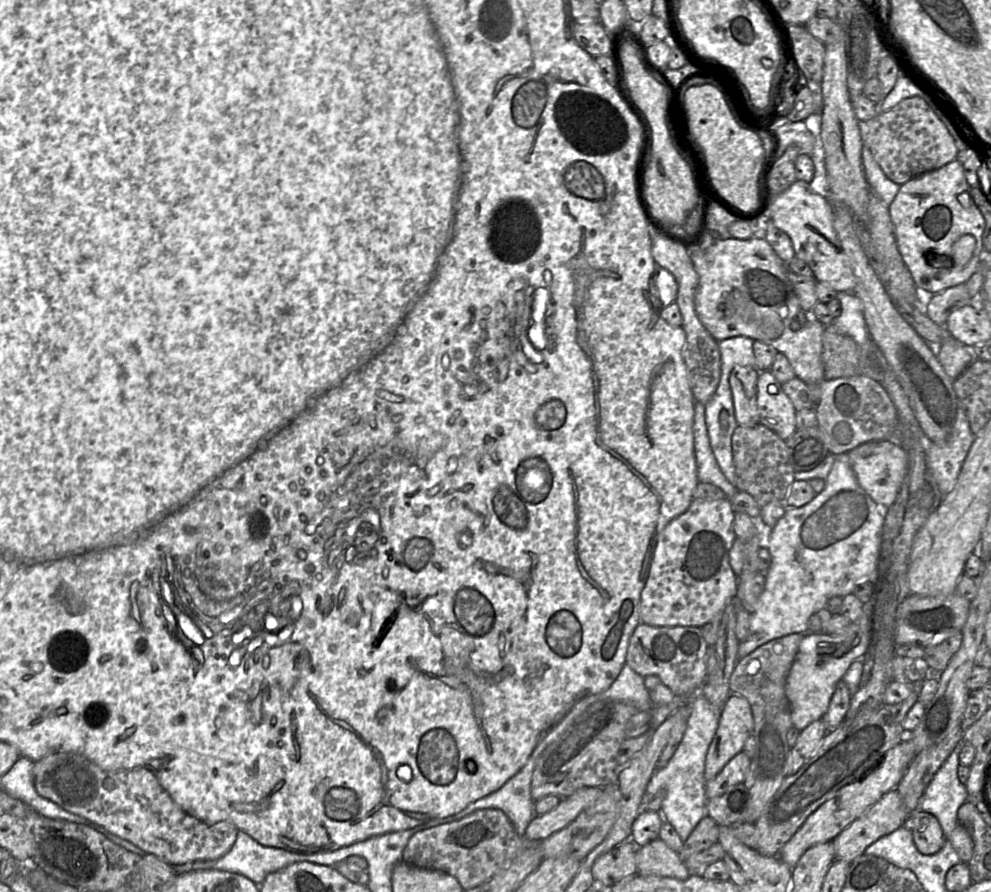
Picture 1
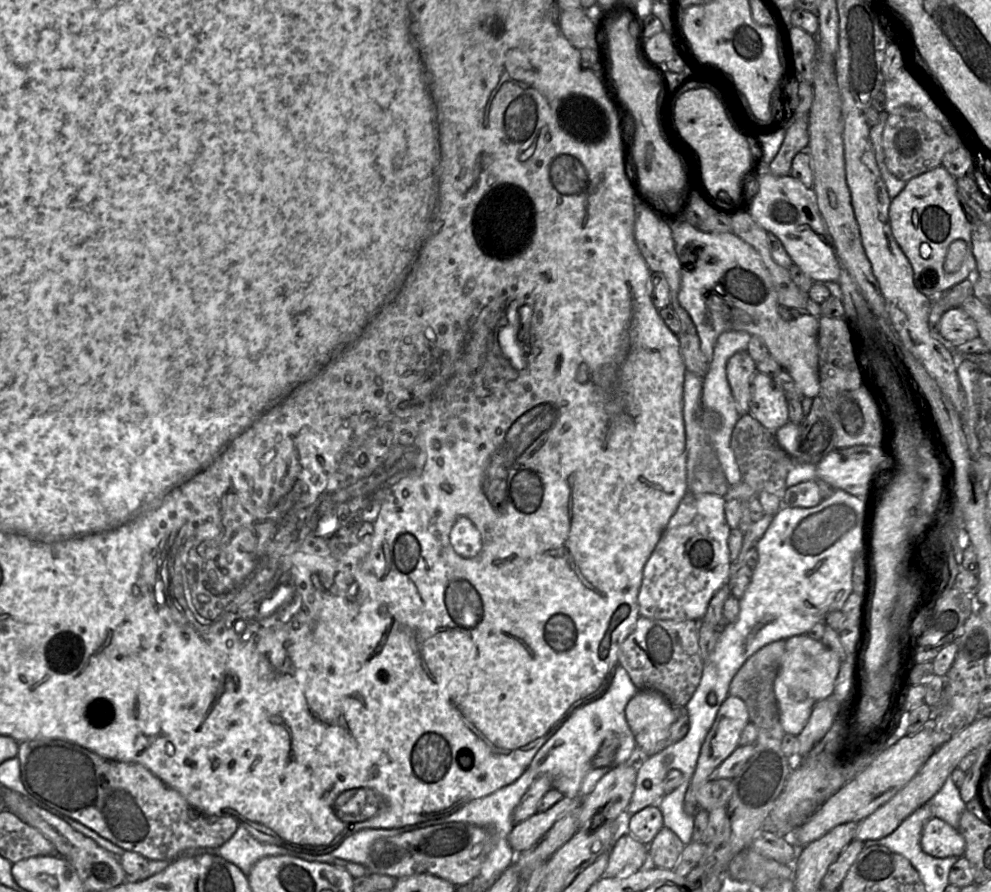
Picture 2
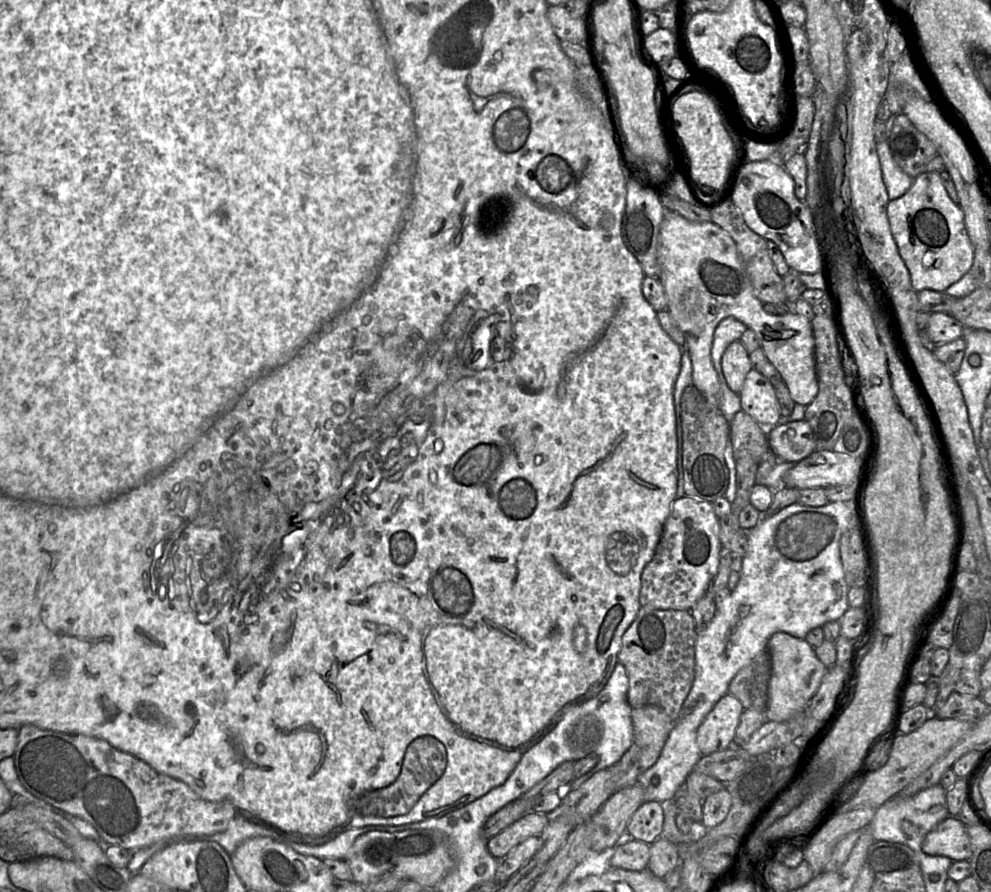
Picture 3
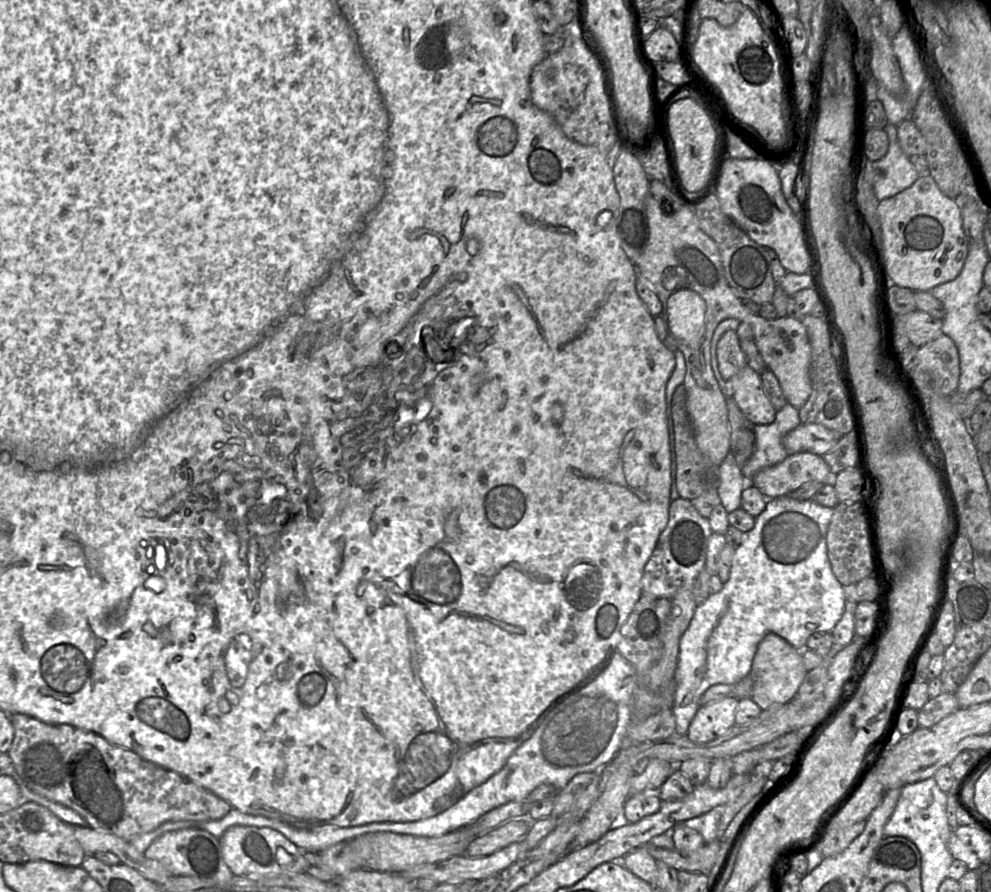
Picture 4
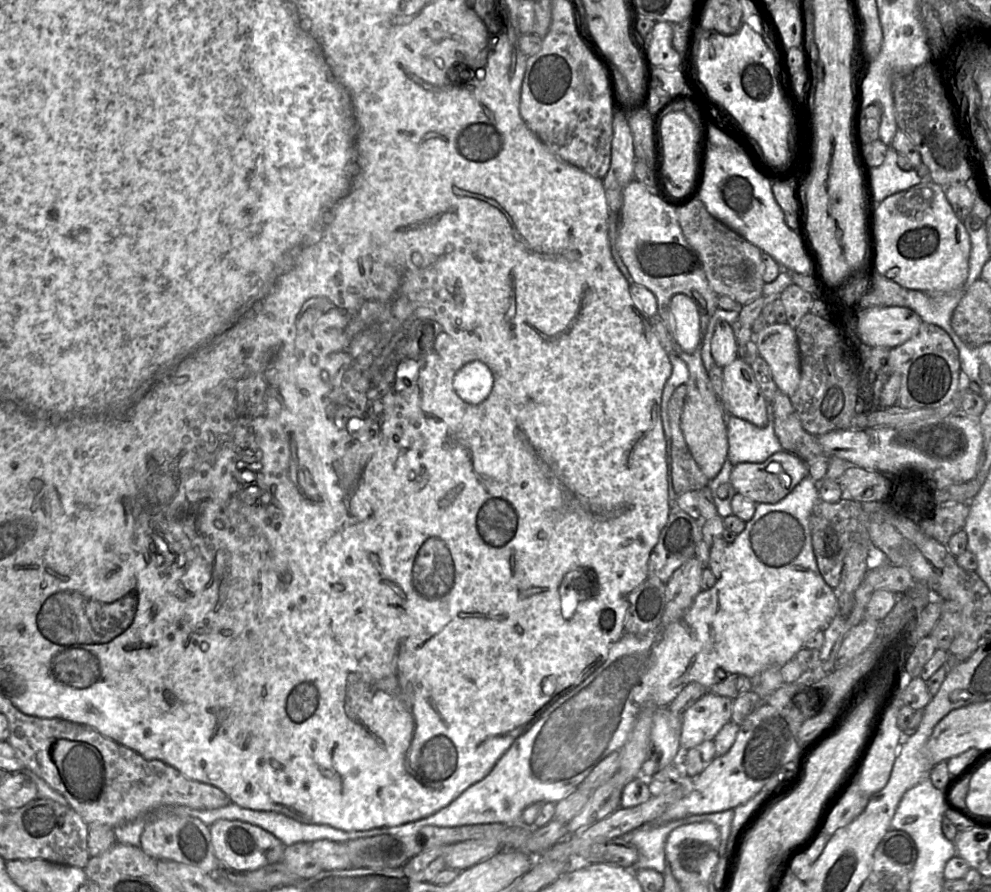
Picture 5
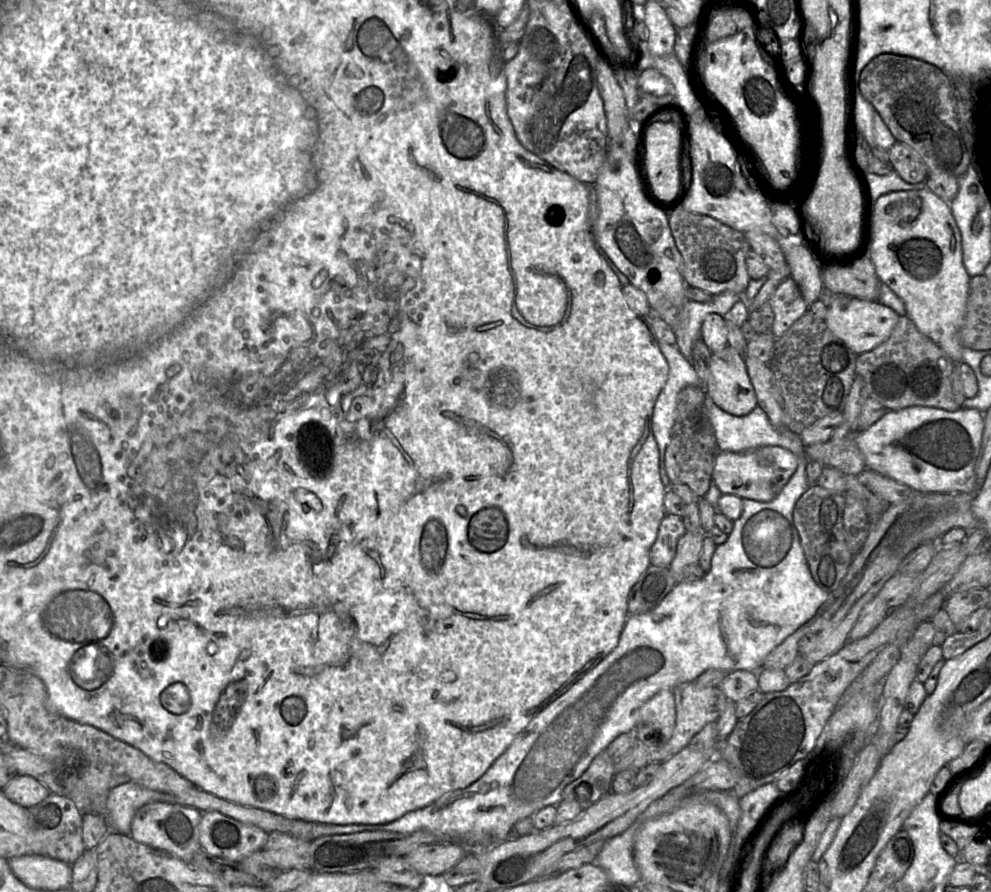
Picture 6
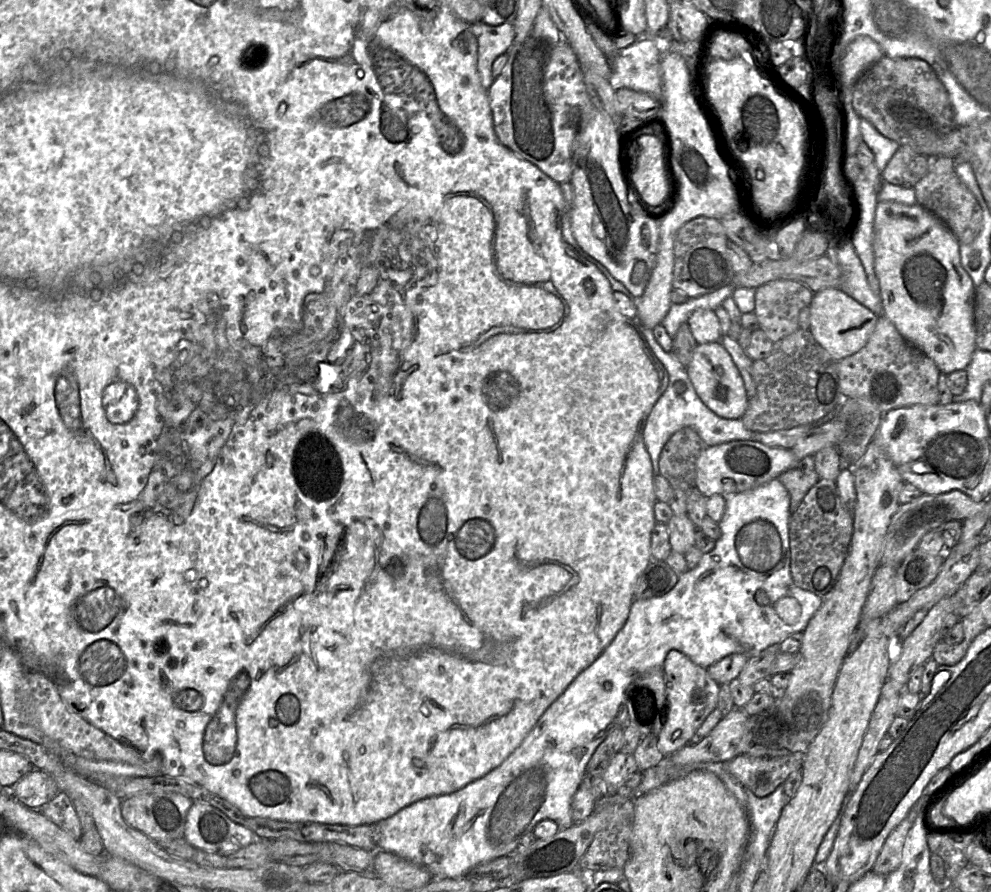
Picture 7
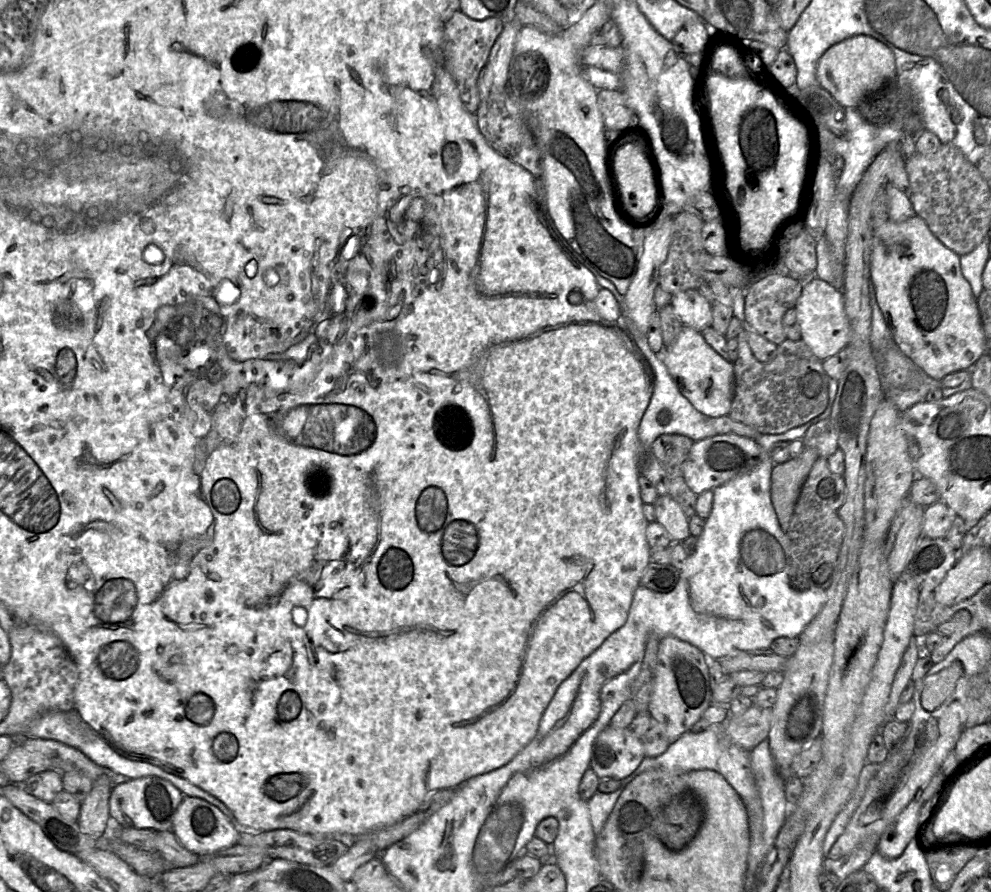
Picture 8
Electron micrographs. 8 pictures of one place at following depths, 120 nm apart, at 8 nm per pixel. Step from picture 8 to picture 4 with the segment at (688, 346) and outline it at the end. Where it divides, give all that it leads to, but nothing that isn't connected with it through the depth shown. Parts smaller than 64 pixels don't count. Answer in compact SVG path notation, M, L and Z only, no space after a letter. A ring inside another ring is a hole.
M749 366L742 368L730 380L732 398L753 425L770 425L776 409L768 398L760 375Z

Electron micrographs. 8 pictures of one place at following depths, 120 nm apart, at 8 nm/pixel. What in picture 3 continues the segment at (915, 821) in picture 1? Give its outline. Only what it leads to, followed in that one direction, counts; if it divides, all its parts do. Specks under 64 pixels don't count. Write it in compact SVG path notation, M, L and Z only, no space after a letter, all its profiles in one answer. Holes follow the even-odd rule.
M949 815L925 836L922 850L931 856L946 856L954 862L969 860L972 850L967 827L958 817Z

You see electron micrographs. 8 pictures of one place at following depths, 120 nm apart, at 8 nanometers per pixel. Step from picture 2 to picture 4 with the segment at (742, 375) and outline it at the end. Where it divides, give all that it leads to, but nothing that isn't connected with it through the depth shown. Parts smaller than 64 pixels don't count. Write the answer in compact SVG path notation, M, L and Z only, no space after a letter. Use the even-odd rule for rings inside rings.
M726 331L716 348L719 372L725 381L730 380L742 368L748 366L748 358L740 347L735 331Z

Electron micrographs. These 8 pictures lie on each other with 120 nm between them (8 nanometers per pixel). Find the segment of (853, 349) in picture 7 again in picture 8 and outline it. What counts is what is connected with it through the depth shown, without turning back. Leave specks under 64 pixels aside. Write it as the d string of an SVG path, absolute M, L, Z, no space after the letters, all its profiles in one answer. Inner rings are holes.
M811 277L803 282L801 295L794 308L801 329L801 339L821 361L839 353L849 344L851 330L842 290L837 290L818 277Z

